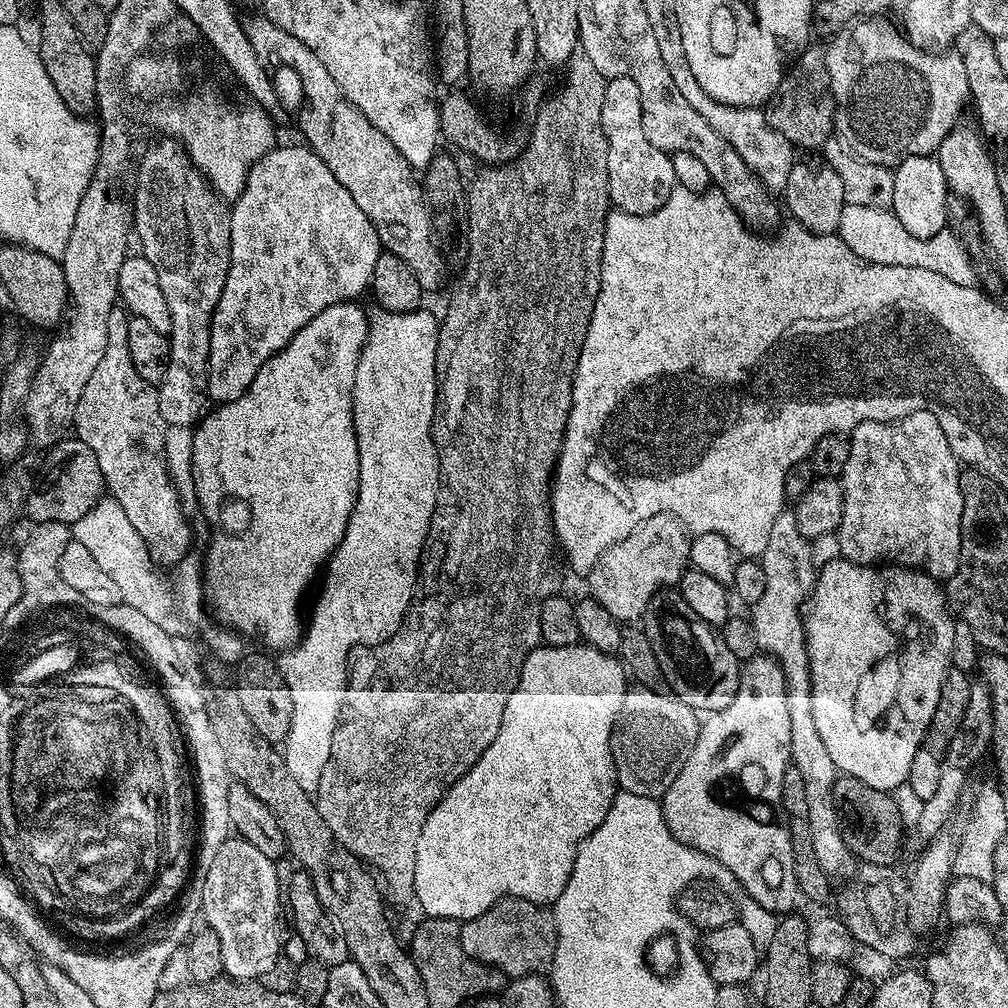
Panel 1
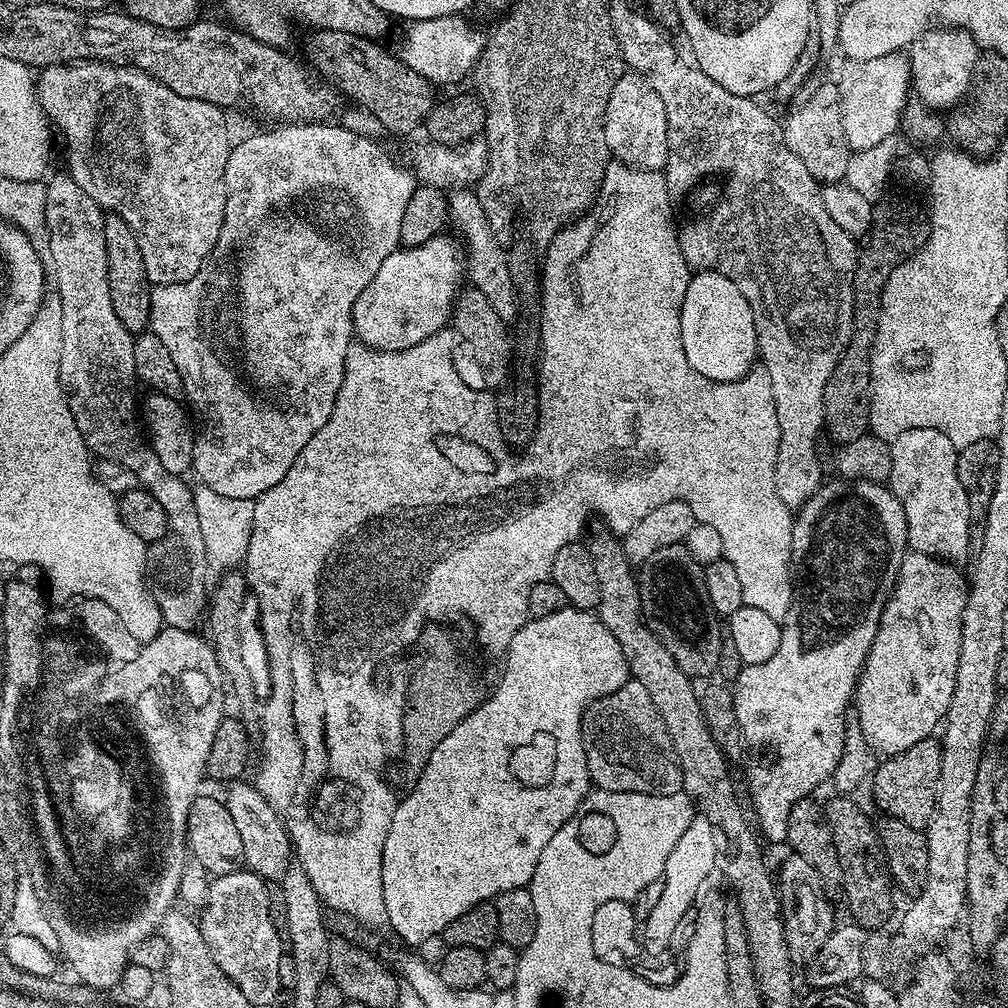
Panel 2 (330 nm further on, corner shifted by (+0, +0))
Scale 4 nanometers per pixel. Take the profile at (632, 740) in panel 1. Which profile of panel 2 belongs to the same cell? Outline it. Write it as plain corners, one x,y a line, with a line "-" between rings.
628,679
614,694
592,701
582,714
582,742
589,781
602,792
637,792
669,796
684,791
684,779
670,734
654,710
646,686

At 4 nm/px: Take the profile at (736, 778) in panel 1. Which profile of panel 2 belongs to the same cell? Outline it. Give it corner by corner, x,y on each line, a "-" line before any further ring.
843,478
833,479
831,482
821,483
820,489
814,493
812,497
795,513
794,519
792,521
792,566
791,569
794,573
794,584
797,589
800,588
804,591
804,597
793,599
792,605
788,613
784,615
782,621
782,627
780,629
780,641
778,642
778,650
774,650
774,658
770,658
766,662
761,664
750,664
745,666
741,673
738,674
736,680
734,681
734,691
732,697
734,698
734,706
736,707
736,713
738,714
738,726
740,727
740,739
742,741
743,747
746,749
746,760
748,756
748,792
752,795
752,804
756,807
756,816
760,819
759,831
762,833
764,831
763,839
765,841
774,840
778,844
784,844
788,839
788,819
790,818
790,810
794,810
794,806
799,800
811,797
813,795
812,791
815,790
819,784
828,784
829,781
833,779
833,772
838,766
839,758
842,756
843,750
843,736
844,736
844,720
847,718
847,714
850,709
850,705
854,700
854,693
856,691
856,684
860,680
860,672
864,668
864,663
866,658
870,654
870,646
874,642
874,634
878,634
878,622
882,618
882,610
884,609
884,604
890,598
890,594
894,590
896,585
896,579
900,573
900,567
904,561
904,554
908,548
908,527
906,526
906,510
902,510
902,502
892,493
891,487
887,483
875,484
874,482
866,482
865,480
846,480

